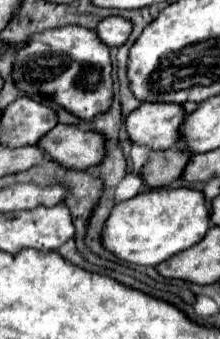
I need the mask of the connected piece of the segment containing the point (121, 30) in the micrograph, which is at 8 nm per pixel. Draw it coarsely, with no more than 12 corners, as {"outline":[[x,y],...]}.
{"outline":[[108,16],[98,24],[106,46],[122,46],[134,24],[122,16]]}

